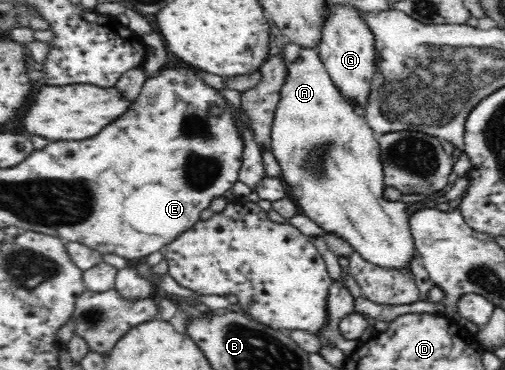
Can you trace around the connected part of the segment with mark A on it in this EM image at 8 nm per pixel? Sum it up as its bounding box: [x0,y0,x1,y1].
[270,42,438,271]

